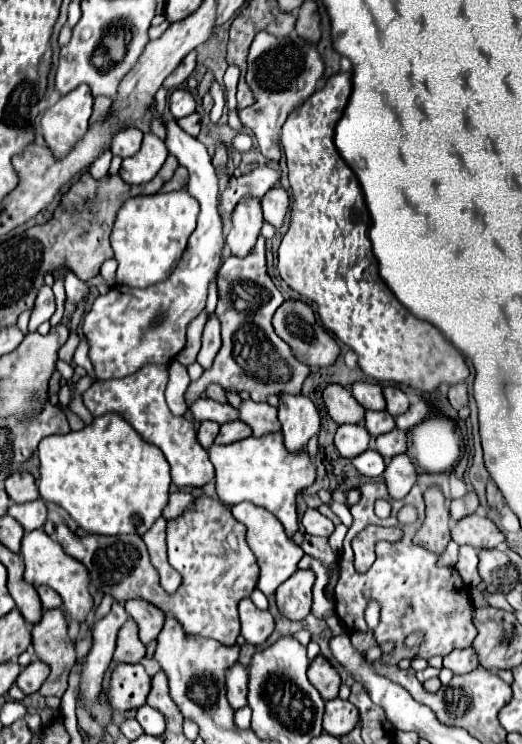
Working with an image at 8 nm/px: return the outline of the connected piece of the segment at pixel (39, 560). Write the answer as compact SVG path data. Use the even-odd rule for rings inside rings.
M44 529L24 533L22 559L26 565L24 581L34 587L46 585L46 587L54 589L62 597L62 607L64 607L66 615L76 623L84 623L86 615L92 611L92 605L94 605L92 595L88 591L90 577L88 577L86 567L80 561L76 561L74 557L70 557L68 553L64 553L64 549L44 533Z

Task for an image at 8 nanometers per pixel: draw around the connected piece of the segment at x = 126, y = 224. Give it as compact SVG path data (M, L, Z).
M184 189L130 197L120 207L110 235L114 259L118 261L118 283L142 289L168 279L186 249L188 237L196 227L198 211L198 201Z

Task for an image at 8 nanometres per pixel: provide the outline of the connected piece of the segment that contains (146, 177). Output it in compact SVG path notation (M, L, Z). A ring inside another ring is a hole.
M146 133L140 151L134 157L122 161L120 177L130 185L144 185L160 171L168 157L168 149L160 137Z

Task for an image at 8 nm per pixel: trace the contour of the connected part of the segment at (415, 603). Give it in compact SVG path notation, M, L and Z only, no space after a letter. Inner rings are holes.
M370 481L360 487L362 499L360 503L350 507L350 513L354 517L352 527L346 533L344 539L344 549L340 555L340 581L334 589L334 603L336 603L336 615L344 623L352 621L354 631L366 633L366 621L364 621L364 611L370 601L380 603L380 623L376 629L372 629L374 637L378 643L384 641L394 641L396 649L392 653L384 653L384 663L398 665L400 659L408 657L422 657L430 659L432 655L448 655L454 649L464 649L470 647L474 637L476 637L476 627L472 623L472 613L474 607L470 603L468 587L464 587L462 577L454 567L438 567L438 555L428 553L424 547L414 545L412 537L420 529L420 519L424 517L424 499L422 499L422 489L418 485L412 487L412 491L404 497L404 501L396 501L388 495L386 483L384 481ZM376 499L386 499L388 503L392 501L392 513L388 519L378 519L374 513L374 501ZM402 505L414 505L418 509L418 521L412 525L402 525L396 519L396 513ZM366 525L384 525L384 527L398 527L402 529L402 539L396 543L378 543L376 547L376 561L368 569L368 573L358 573L354 569L354 553L350 547L350 541L354 535L358 535ZM412 633L422 633L422 643L418 647L406 647L406 637Z

